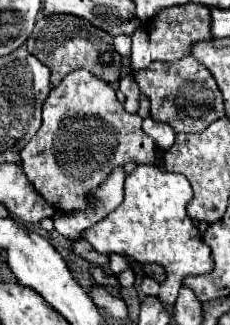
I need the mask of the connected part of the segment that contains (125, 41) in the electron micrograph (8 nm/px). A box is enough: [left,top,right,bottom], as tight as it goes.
[115,36,131,58]

